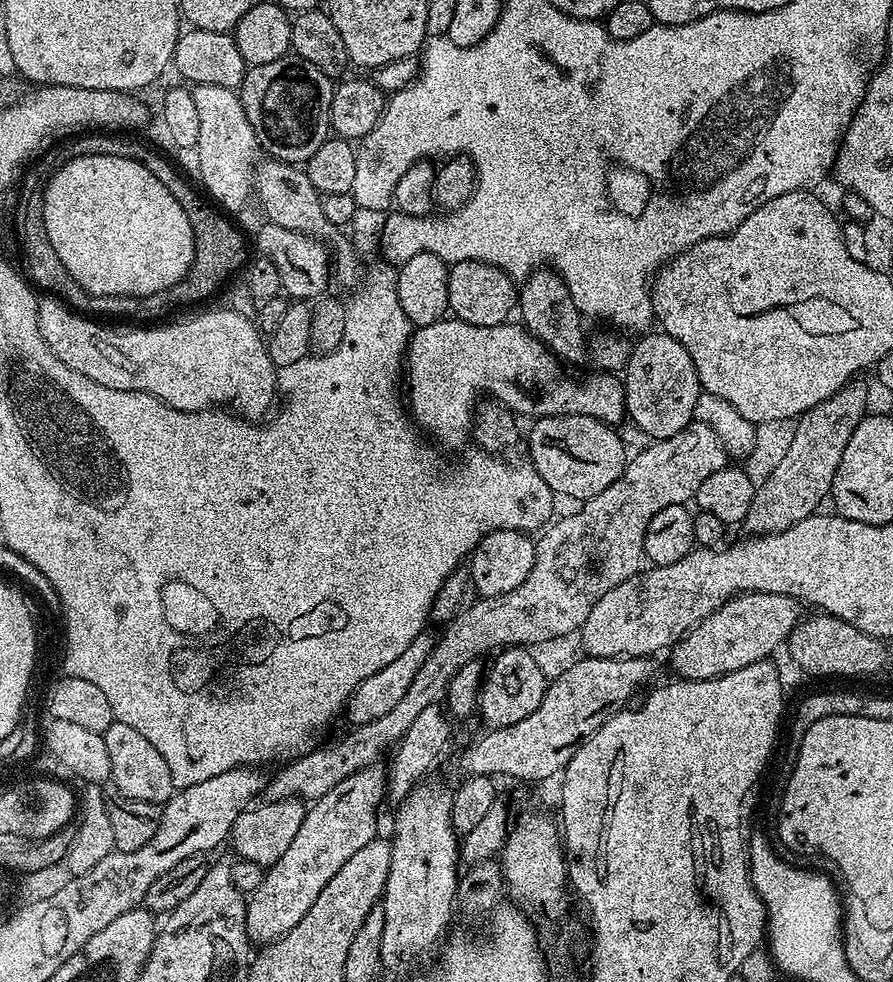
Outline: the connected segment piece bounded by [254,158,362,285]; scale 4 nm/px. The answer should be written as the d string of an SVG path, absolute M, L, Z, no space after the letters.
M264 158L256 165L254 173L254 196L260 199L264 207L267 223L286 226L286 230L301 232L307 236L314 236L324 241L325 245L334 253L334 280L340 284L355 285L361 279L361 257L352 246L352 241L341 229L333 226L326 214L322 214L322 193L314 186L310 186L310 178L303 167L287 164L285 160Z

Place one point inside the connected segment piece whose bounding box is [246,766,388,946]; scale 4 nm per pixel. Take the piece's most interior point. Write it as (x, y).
(335, 827)

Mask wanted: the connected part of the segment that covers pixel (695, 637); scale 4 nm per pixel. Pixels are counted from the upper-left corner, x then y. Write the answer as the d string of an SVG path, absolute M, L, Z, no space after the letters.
M746 592L727 600L714 614L702 618L670 649L672 668L682 680L712 680L742 666L769 659L785 647L788 636L802 619L800 601L782 594Z

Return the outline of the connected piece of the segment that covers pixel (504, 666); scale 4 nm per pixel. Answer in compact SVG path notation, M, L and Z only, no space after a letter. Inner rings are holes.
M508 646L497 651L491 657L492 665L487 665L484 683L480 685L480 702L478 716L488 723L489 729L502 726L514 726L514 722L522 722L522 718L530 718L544 697L546 676L540 664L531 656L524 646Z

